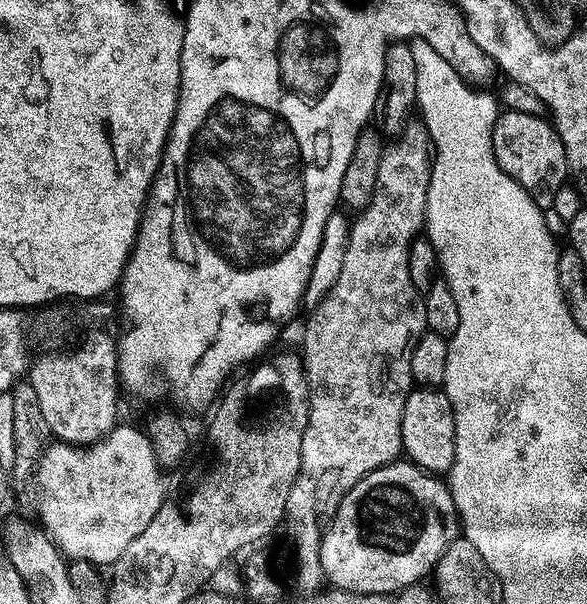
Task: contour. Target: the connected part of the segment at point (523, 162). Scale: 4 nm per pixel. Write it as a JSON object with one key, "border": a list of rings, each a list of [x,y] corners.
{"border":[[[502,110],[493,126],[493,152],[497,164],[534,197],[548,196],[567,183],[570,169],[563,141],[548,118]]]}

